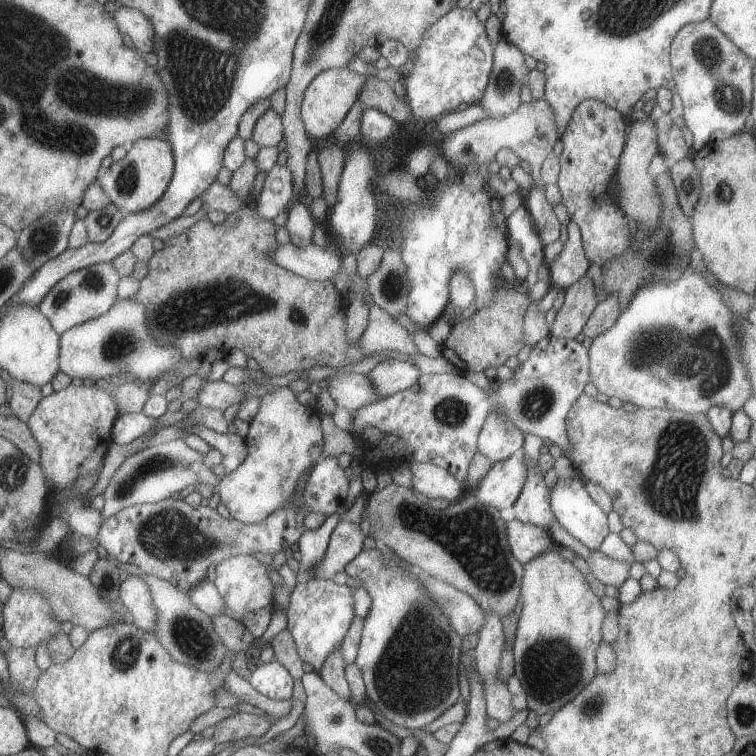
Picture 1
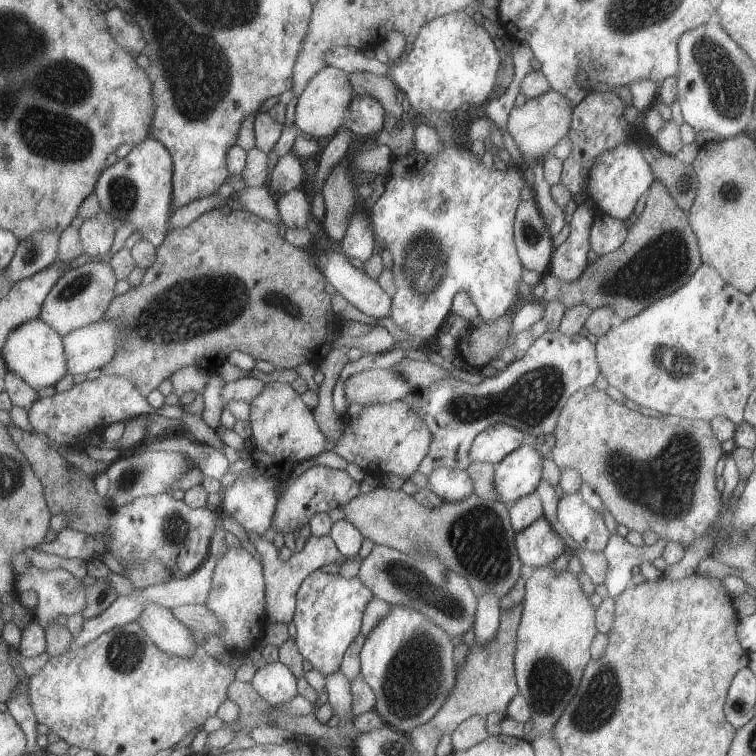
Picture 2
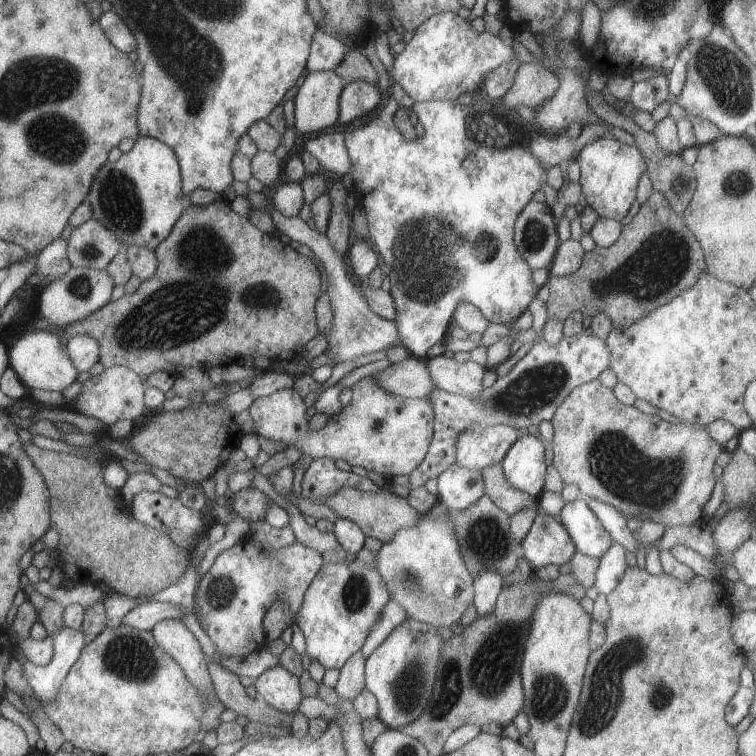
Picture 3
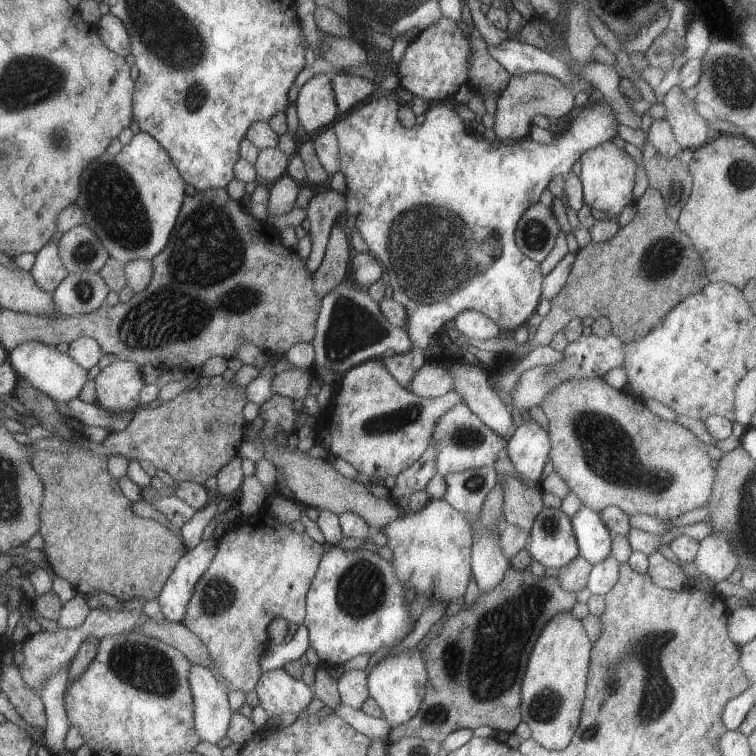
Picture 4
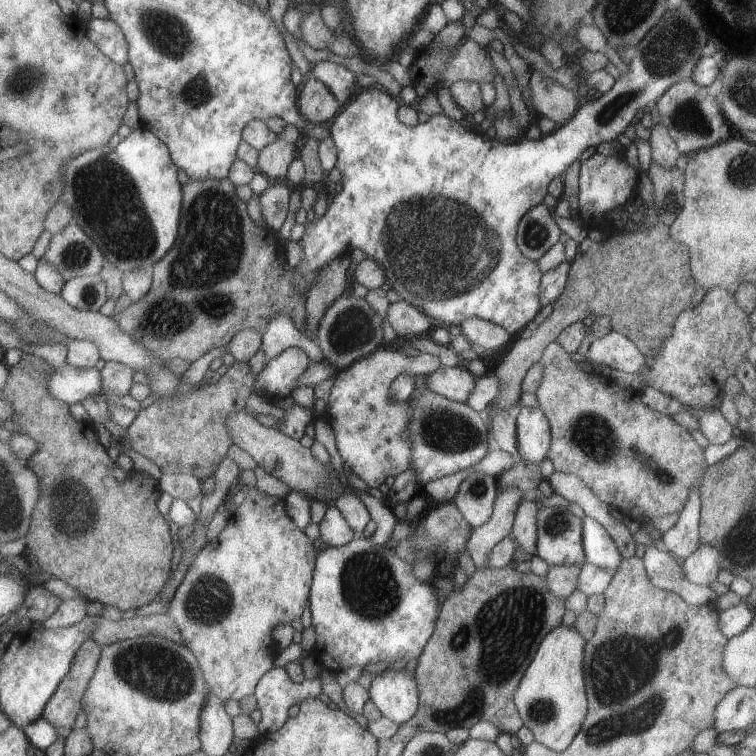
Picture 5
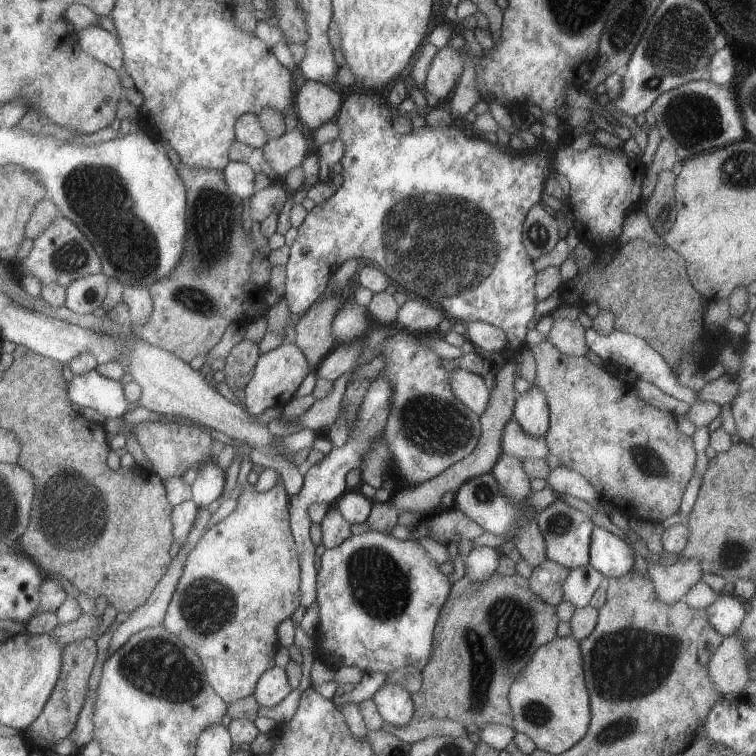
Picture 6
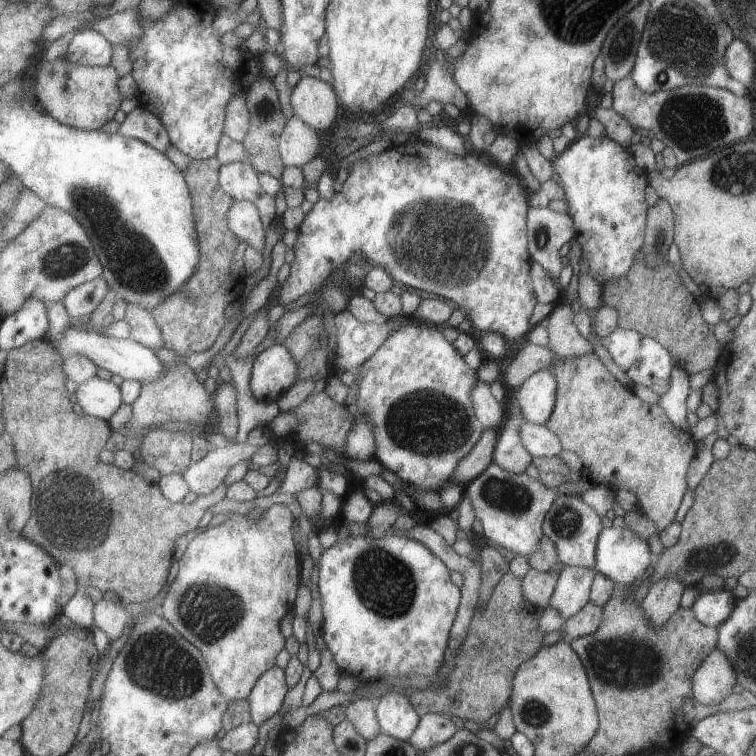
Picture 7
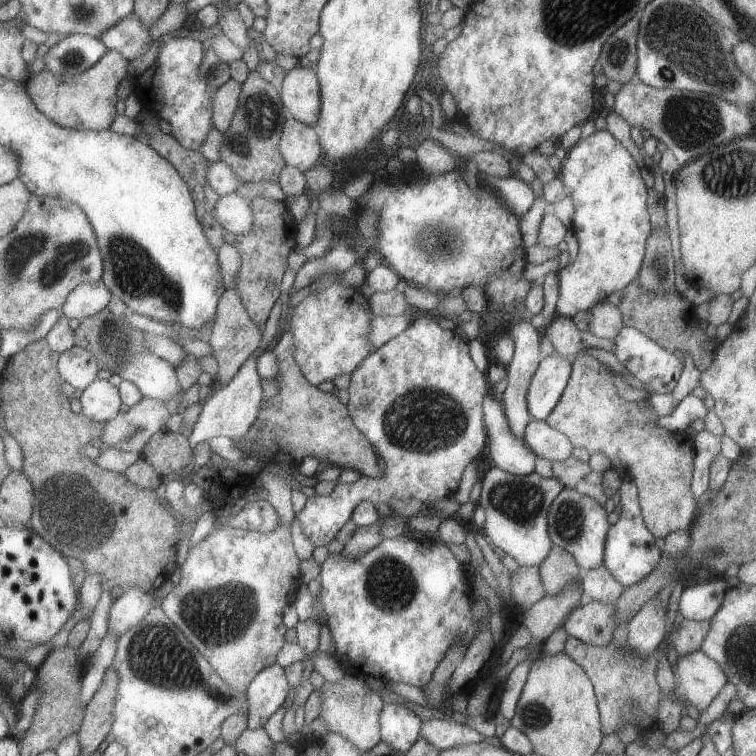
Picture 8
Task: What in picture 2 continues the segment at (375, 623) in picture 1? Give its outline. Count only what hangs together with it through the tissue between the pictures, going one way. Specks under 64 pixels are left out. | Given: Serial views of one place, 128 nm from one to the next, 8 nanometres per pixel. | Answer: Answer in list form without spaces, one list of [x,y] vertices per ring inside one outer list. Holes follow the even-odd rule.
[[[254,532],[246,534],[256,547],[257,552],[261,555],[262,573],[265,576],[265,616],[267,624],[274,624],[274,622],[286,622],[290,624],[295,614],[295,606],[297,603],[297,590],[300,588],[302,581],[314,570],[318,570],[327,564],[339,564],[343,566],[348,560],[336,548],[335,542],[330,535],[328,536],[314,536],[310,535],[305,542],[301,552],[294,551],[288,561],[280,560],[279,551],[276,546],[265,538]],[[394,604],[366,637],[360,652],[361,676],[376,695],[375,709],[384,722],[407,733],[432,720],[456,686],[452,636],[422,612]]]

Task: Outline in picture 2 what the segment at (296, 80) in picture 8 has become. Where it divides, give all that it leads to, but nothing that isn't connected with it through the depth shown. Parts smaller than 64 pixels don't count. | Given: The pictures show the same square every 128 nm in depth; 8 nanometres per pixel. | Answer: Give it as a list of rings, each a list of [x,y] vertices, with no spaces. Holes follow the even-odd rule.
[[[327,65],[322,68],[304,88],[295,108],[295,130],[308,134],[313,139],[328,138],[345,124],[350,102],[354,100],[354,90],[348,73],[340,68]]]

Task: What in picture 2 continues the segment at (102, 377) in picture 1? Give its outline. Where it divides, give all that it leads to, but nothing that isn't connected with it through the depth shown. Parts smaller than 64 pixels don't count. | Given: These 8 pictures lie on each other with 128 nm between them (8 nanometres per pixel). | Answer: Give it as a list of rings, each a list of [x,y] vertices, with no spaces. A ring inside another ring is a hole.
[[[100,320],[72,330],[63,337],[68,372],[87,374],[112,362],[118,350],[119,326],[115,321]]]

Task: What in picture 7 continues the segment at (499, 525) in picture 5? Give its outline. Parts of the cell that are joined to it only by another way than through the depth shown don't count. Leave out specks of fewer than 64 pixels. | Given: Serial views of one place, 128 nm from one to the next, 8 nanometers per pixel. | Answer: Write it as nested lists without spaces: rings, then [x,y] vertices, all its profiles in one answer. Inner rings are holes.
[[[513,398],[510,400],[510,414],[500,428],[500,438],[494,453],[493,461],[510,472],[510,474],[526,474],[526,468],[532,463],[533,456],[520,442],[520,424],[524,421],[520,414],[520,406]]]

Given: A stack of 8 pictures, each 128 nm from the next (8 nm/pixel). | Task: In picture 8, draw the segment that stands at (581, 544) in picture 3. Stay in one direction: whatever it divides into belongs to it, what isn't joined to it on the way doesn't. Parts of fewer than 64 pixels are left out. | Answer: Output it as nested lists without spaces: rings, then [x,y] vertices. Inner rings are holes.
[[[622,477],[618,494],[620,494],[622,510],[619,520],[610,526],[606,542],[604,542],[604,566],[626,588],[644,580],[658,566],[658,562],[662,558],[662,551],[654,542],[655,536],[648,530],[644,522],[636,482],[632,478]]]

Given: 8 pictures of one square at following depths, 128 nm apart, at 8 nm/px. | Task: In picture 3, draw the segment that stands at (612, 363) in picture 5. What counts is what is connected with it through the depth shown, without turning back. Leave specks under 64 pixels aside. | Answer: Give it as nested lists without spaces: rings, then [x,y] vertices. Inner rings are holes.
[[[582,331],[572,337],[562,336],[560,342],[556,342],[554,346],[550,346],[545,339],[535,342],[531,350],[512,367],[507,375],[496,378],[492,386],[486,386],[484,390],[480,390],[478,398],[452,394],[438,387],[430,390],[427,399],[430,400],[432,410],[434,410],[433,438],[424,460],[422,460],[420,466],[416,466],[416,470],[413,470],[408,478],[410,487],[414,489],[424,486],[425,482],[430,479],[437,479],[451,464],[455,464],[456,440],[460,438],[460,434],[464,434],[464,430],[475,429],[476,427],[510,425],[524,433],[531,425],[538,427],[540,422],[550,422],[560,403],[568,398],[569,392],[572,392],[575,387],[581,384],[597,379],[608,366],[610,366],[608,346],[596,335],[588,336]]]

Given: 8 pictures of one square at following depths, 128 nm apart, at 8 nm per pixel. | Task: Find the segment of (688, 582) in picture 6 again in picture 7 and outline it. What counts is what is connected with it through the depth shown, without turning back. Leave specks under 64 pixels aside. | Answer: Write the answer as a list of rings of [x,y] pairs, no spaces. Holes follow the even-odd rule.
[[[668,574],[651,585],[648,595],[642,600],[642,610],[652,628],[668,622],[668,618],[681,606],[685,590],[684,582],[680,582],[674,574]]]

